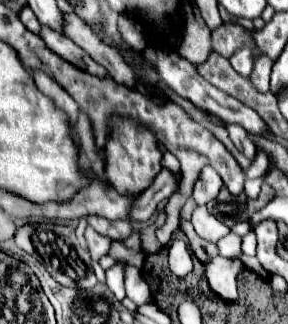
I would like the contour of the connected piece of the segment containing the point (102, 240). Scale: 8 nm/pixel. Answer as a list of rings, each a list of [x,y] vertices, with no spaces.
[[[87,226],[87,230],[85,230],[85,240],[87,240],[87,250],[95,262],[99,262],[101,256],[109,254],[111,240],[107,236],[101,236],[95,230],[91,230],[91,226]]]

